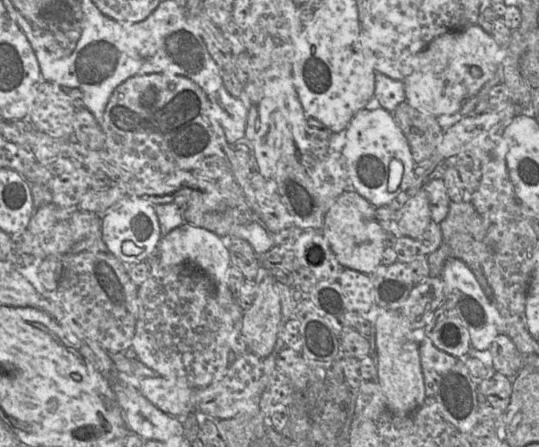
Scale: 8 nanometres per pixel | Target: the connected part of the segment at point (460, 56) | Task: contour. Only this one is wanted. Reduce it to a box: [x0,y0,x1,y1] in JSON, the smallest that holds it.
[404,23,505,117]

